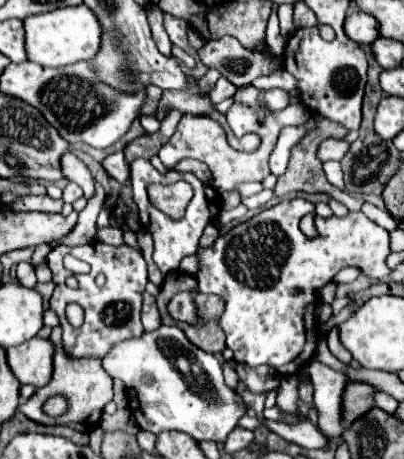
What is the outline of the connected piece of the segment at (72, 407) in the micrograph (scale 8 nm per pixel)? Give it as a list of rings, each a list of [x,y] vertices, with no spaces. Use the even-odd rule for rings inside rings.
[[[60,326],[52,328],[51,342],[55,344],[55,370],[53,370],[51,382],[45,388],[37,388],[37,392],[19,406],[19,412],[23,412],[27,418],[31,418],[33,422],[39,422],[43,426],[57,426],[57,424],[65,424],[71,426],[83,434],[89,434],[91,430],[95,430],[101,422],[101,414],[107,402],[113,400],[113,380],[111,376],[101,368],[101,360],[99,358],[73,358],[67,356],[61,343],[62,329]],[[55,394],[63,394],[69,400],[69,410],[65,416],[59,418],[49,418],[43,414],[41,406],[49,396]]]

